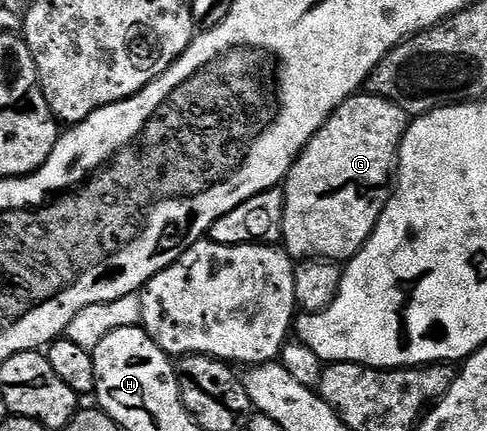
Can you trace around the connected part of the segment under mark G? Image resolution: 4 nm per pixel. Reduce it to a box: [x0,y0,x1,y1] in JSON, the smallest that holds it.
[280,92,410,264]

